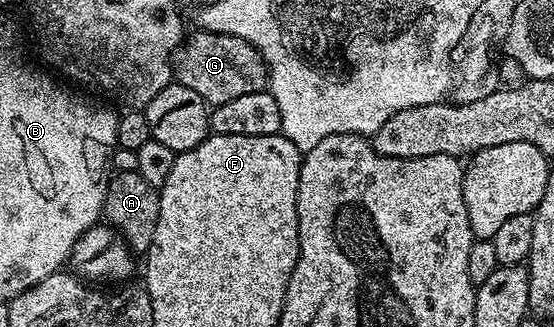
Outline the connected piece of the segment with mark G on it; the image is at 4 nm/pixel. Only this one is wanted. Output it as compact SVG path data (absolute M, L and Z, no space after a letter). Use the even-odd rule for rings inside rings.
M204 29L186 34L181 46L173 55L173 78L187 89L195 89L205 102L216 105L244 97L247 93L259 93L269 86L269 66L263 61L259 49L243 37L227 33L211 33Z

